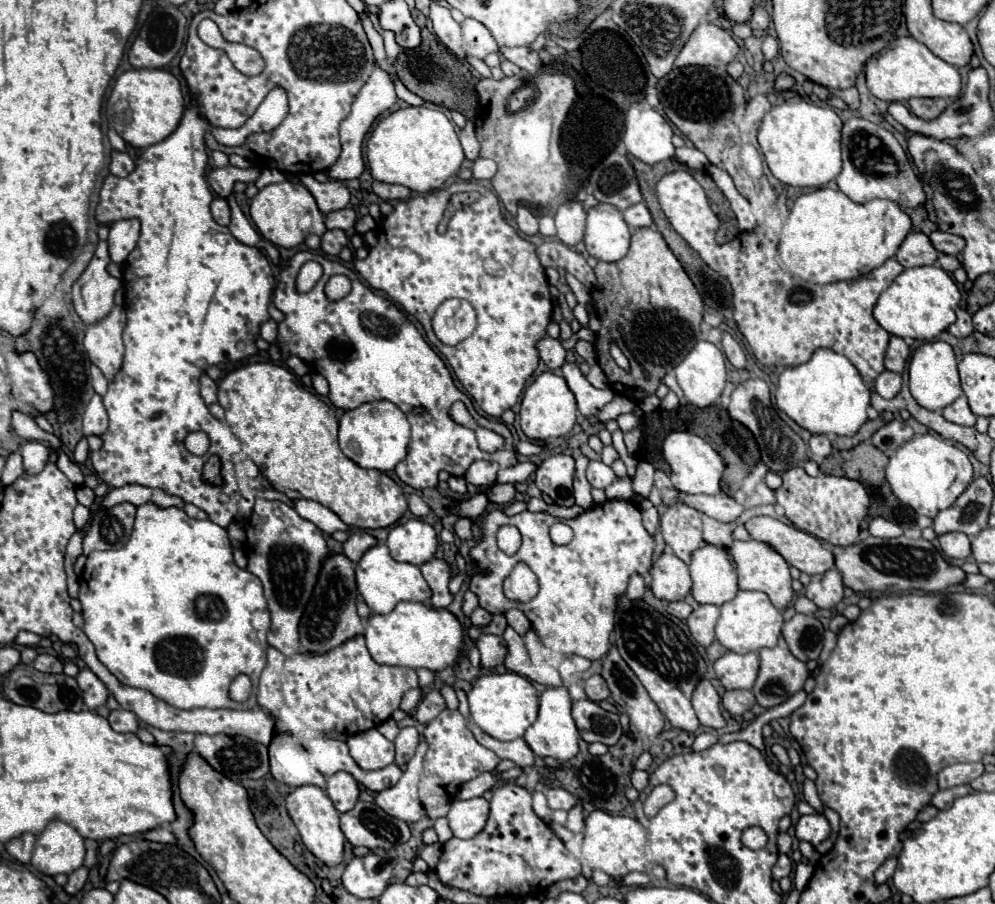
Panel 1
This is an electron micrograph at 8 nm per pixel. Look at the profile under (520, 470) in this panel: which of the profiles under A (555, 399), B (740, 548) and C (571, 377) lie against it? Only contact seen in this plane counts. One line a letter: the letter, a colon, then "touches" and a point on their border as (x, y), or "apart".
A: apart
B: apart
C: apart

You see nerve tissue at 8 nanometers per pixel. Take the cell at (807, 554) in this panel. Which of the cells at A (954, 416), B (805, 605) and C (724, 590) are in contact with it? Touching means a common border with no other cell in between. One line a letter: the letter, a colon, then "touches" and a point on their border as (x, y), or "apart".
A: apart
B: apart
C: apart

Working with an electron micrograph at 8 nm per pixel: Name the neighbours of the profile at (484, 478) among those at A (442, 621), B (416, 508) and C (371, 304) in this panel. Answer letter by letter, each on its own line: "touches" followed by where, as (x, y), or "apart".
A: apart
B: apart
C: touches (482, 459)

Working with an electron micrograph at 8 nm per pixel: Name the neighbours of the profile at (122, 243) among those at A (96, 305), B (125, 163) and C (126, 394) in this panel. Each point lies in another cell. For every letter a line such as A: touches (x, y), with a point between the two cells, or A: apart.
A: touches (108, 251)
B: apart
C: touches (137, 238)

